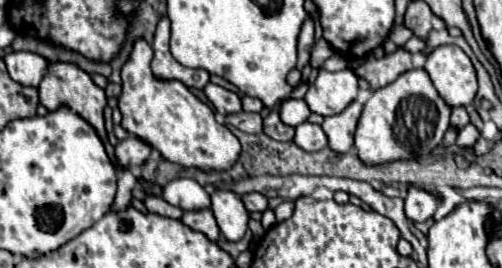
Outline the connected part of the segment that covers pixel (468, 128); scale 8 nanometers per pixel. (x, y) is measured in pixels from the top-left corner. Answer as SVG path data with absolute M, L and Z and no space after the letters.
M465 125L461 131L459 131L459 135L457 135L457 143L455 145L459 145L461 149L471 149L473 145L475 145L475 141L479 139L479 131L477 131L477 127L475 125Z

